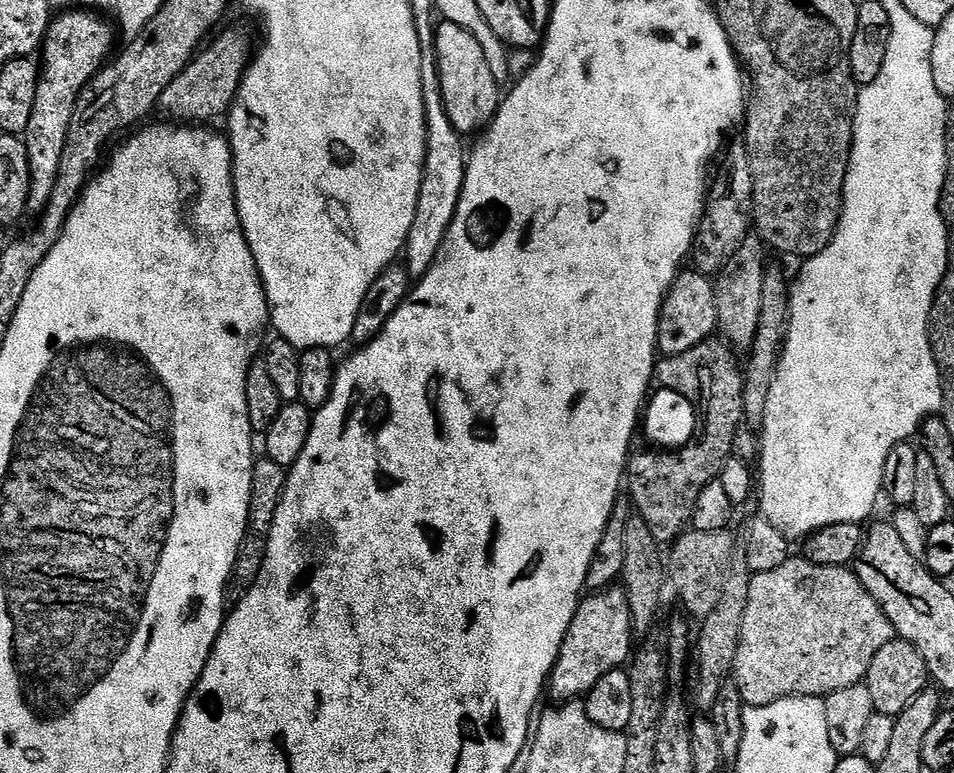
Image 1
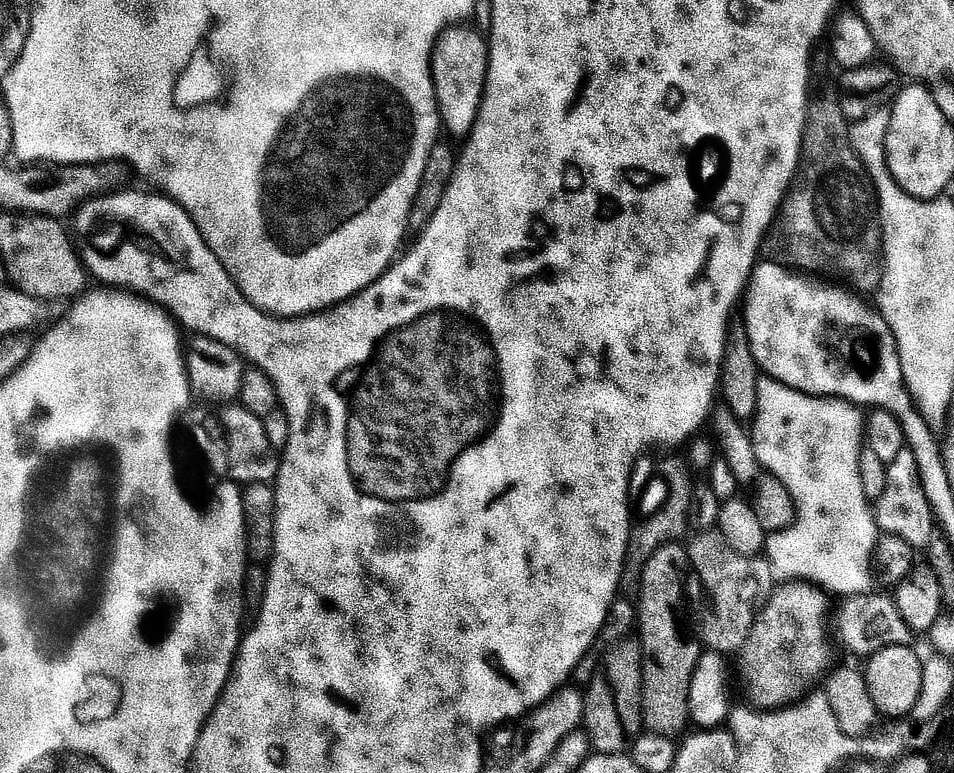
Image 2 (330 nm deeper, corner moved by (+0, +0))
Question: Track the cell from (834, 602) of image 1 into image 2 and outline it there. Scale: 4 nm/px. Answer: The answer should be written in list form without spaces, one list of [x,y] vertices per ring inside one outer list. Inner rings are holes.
[[[784,582],[779,588],[763,601],[738,653],[747,703],[756,710],[780,710],[805,699],[808,687],[833,663],[828,645],[829,593],[812,582]]]

